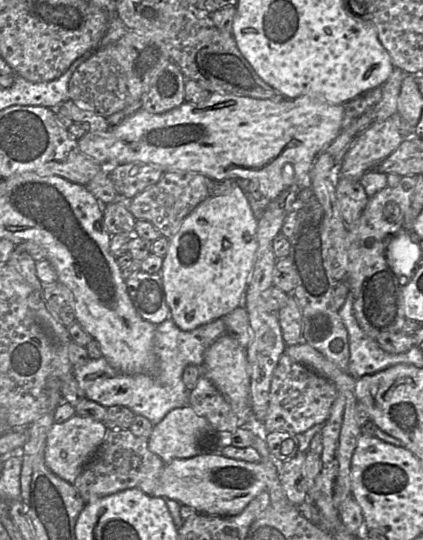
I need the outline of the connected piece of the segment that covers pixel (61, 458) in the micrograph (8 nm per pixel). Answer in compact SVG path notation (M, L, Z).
M74 415L61 423L55 422L46 440L44 456L47 467L58 477L73 484L86 463L97 452L108 431L102 421L79 415Z

